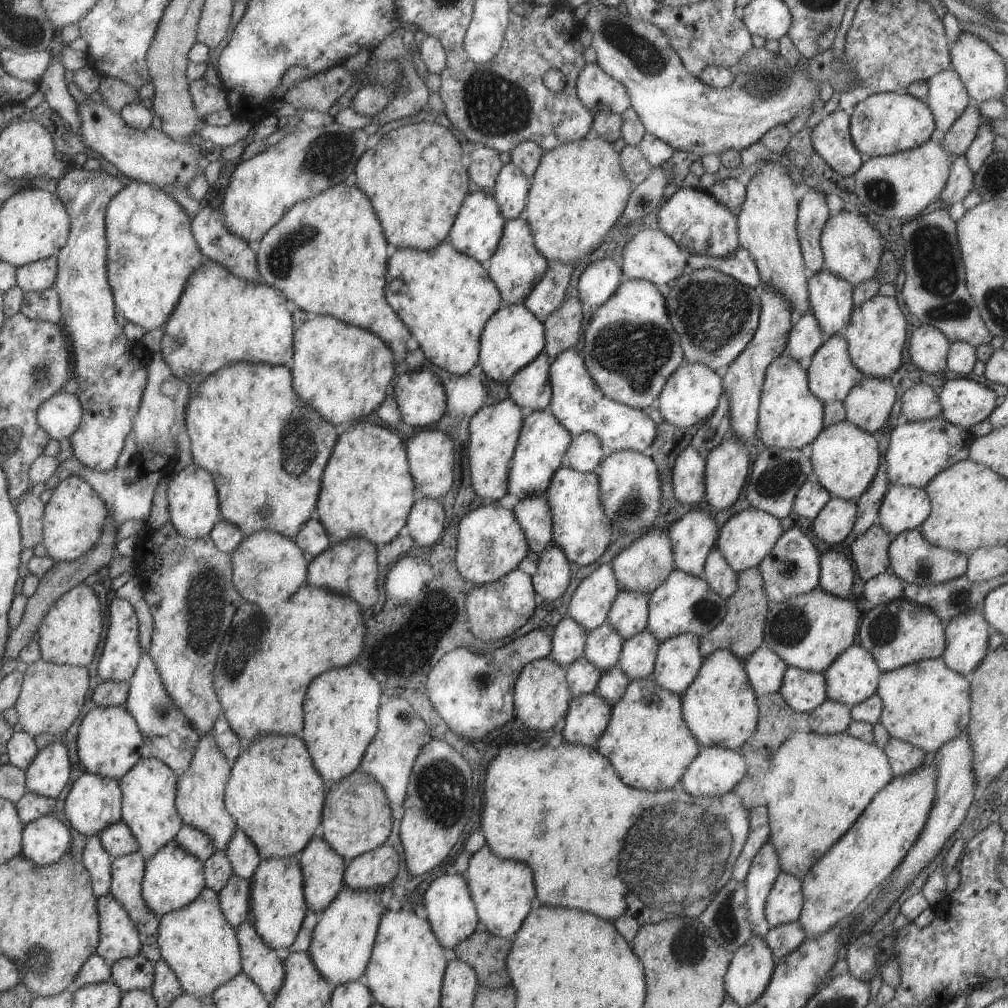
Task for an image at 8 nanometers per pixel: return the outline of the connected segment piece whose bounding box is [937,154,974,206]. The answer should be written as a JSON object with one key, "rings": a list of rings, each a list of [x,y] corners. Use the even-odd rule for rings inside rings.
{"rings":[[[964,154],[954,156],[949,169],[947,182],[937,200],[943,200],[945,204],[950,204],[950,206],[955,202],[960,202],[973,189],[973,175]]]}

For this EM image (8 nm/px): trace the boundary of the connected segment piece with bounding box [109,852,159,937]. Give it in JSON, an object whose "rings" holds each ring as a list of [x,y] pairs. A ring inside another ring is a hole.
{"rings":[[[139,852],[112,857],[109,894],[123,907],[139,936],[155,937],[159,918],[149,910],[141,894],[144,859]]]}

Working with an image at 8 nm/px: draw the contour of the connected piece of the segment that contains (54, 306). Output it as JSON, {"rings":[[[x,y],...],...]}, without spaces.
{"rings":[[[53,286],[42,291],[22,293],[23,302],[19,313],[23,313],[29,320],[53,323],[61,328],[60,306],[57,293]]]}

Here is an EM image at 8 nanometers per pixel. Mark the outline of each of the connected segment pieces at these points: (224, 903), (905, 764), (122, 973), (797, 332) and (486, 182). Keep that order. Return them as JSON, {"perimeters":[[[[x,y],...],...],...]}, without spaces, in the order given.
{"perimeters":[[[[232,874],[218,892],[219,906],[225,920],[236,927],[249,918],[250,884],[248,880]]],[[[889,737],[881,750],[888,758],[893,777],[911,772],[923,764],[924,752],[908,742]]],[[[139,952],[134,957],[116,960],[110,964],[111,981],[121,992],[149,989],[154,981],[154,963]]],[[[811,311],[805,312],[801,318],[792,324],[786,342],[785,353],[797,362],[803,356],[812,354],[823,344],[825,339],[819,323]]],[[[477,143],[465,157],[465,162],[468,179],[482,191],[492,192],[497,173],[502,167],[499,153],[495,149]]]]}

